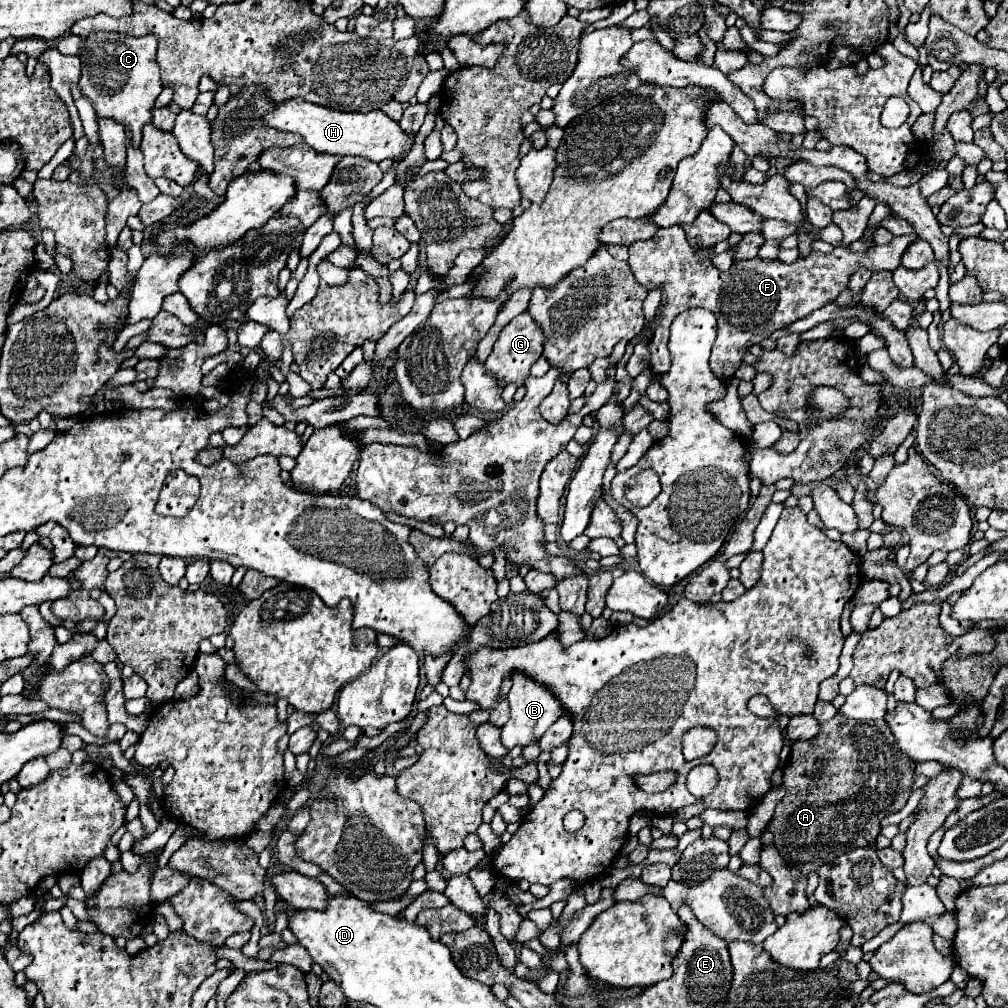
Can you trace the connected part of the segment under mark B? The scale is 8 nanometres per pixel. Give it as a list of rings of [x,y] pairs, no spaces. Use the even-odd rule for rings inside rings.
[[[513,674],[511,676],[513,680],[513,686],[507,694],[507,700],[509,700],[509,706],[511,706],[511,718],[509,722],[501,728],[501,744],[511,750],[515,746],[529,746],[529,744],[535,744],[547,730],[551,724],[557,722],[557,718],[563,716],[563,708],[561,704],[555,700],[555,696],[541,684],[521,676],[521,674]]]

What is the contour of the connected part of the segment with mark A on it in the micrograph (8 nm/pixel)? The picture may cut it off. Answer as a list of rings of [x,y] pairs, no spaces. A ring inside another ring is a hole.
[[[837,712],[829,722],[821,724],[815,738],[797,740],[791,748],[791,758],[783,770],[783,786],[787,788],[787,796],[777,804],[775,816],[769,822],[769,832],[775,838],[775,848],[779,850],[781,858],[803,876],[809,876],[811,872],[817,872],[821,864],[841,856],[841,852],[849,852],[849,848],[871,846],[871,842],[879,836],[881,820],[887,814],[901,810],[911,796],[913,766],[915,762],[897,748],[885,720],[859,722]],[[819,758],[827,760],[823,770],[825,778],[817,788],[812,788],[810,783],[818,772],[815,762]]]

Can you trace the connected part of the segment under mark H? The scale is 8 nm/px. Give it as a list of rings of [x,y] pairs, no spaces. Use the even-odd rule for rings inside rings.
[[[295,100],[295,102],[281,102],[277,110],[265,116],[265,124],[277,130],[301,134],[305,142],[317,152],[335,154],[335,156],[363,156],[373,162],[381,162],[385,158],[397,160],[403,154],[411,152],[415,144],[415,134],[401,130],[401,126],[381,110],[339,112],[311,102]]]

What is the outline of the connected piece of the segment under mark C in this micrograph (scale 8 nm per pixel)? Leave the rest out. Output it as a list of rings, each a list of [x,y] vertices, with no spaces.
[[[91,32],[89,38],[85,38],[79,52],[81,58],[79,88],[83,96],[93,104],[97,118],[111,118],[131,132],[133,148],[139,146],[141,128],[151,122],[153,102],[163,90],[155,52],[157,38],[153,34],[133,38],[115,32]]]

